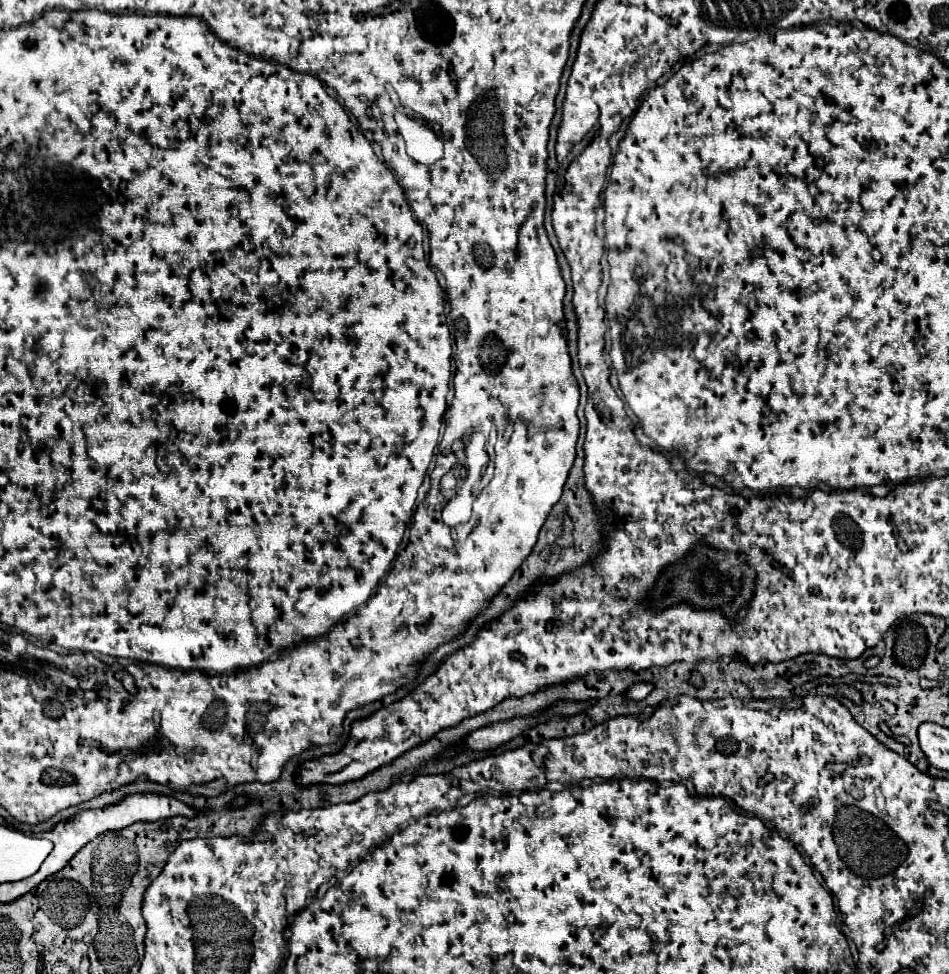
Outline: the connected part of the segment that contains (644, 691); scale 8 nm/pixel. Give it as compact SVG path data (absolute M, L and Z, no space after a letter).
M637 683L627 691L627 695L631 699L645 699L651 693L651 689L653 689L653 685L649 685L649 683Z

